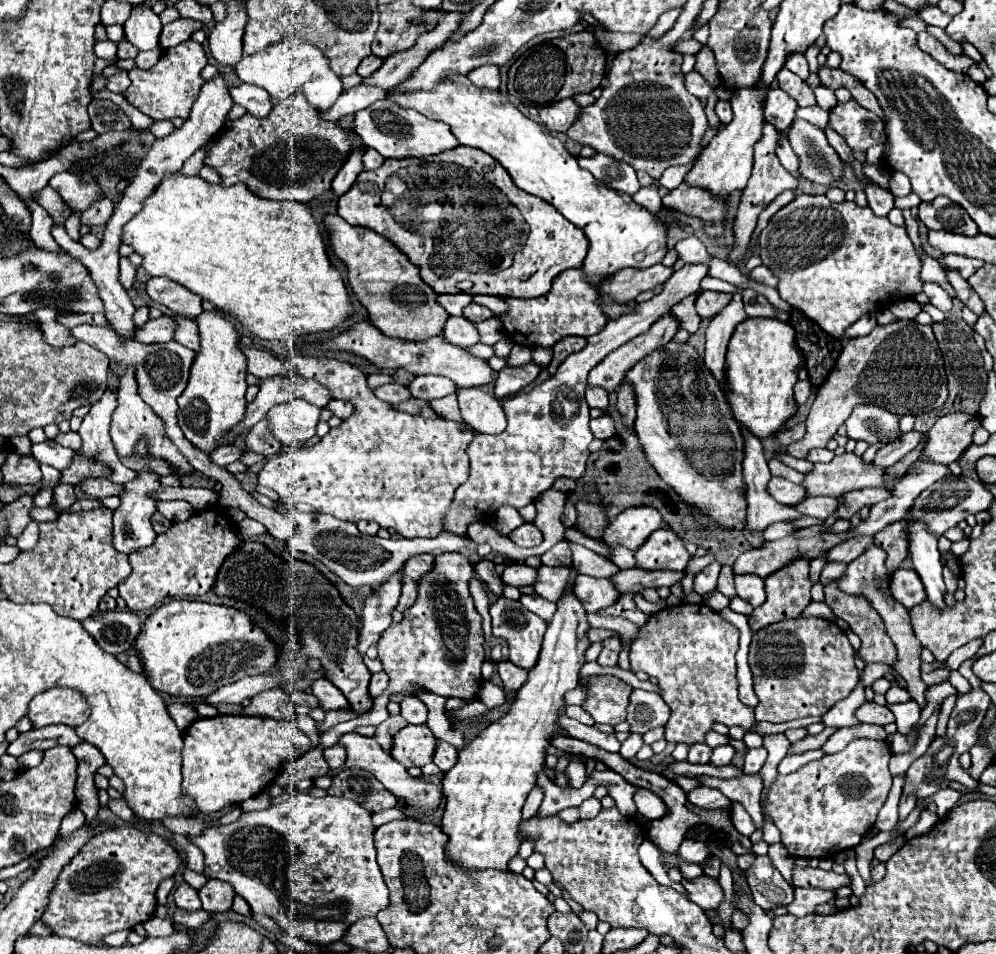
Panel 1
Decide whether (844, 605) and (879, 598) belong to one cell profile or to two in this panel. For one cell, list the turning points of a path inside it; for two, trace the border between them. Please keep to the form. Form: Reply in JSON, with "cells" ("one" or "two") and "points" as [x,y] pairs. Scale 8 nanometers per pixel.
{"cells":"two","points":[[837,581],[837,587],[842,592],[850,596],[864,597],[872,606],[873,611],[880,615],[886,634],[892,639],[895,651]]}

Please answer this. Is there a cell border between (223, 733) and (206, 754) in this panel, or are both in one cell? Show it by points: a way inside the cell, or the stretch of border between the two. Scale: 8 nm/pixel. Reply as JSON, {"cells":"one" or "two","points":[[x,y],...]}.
{"cells":"one","points":[[212,743]]}

